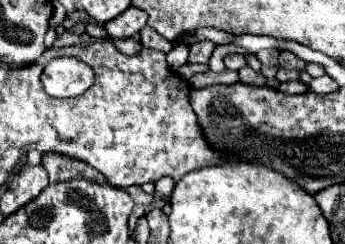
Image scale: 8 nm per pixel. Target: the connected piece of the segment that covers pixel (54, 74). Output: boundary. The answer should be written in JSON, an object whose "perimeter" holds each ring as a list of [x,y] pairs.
{"perimeter":[[[54,58],[42,72],[46,94],[54,98],[72,98],[92,86],[92,68],[77,58]]]}

